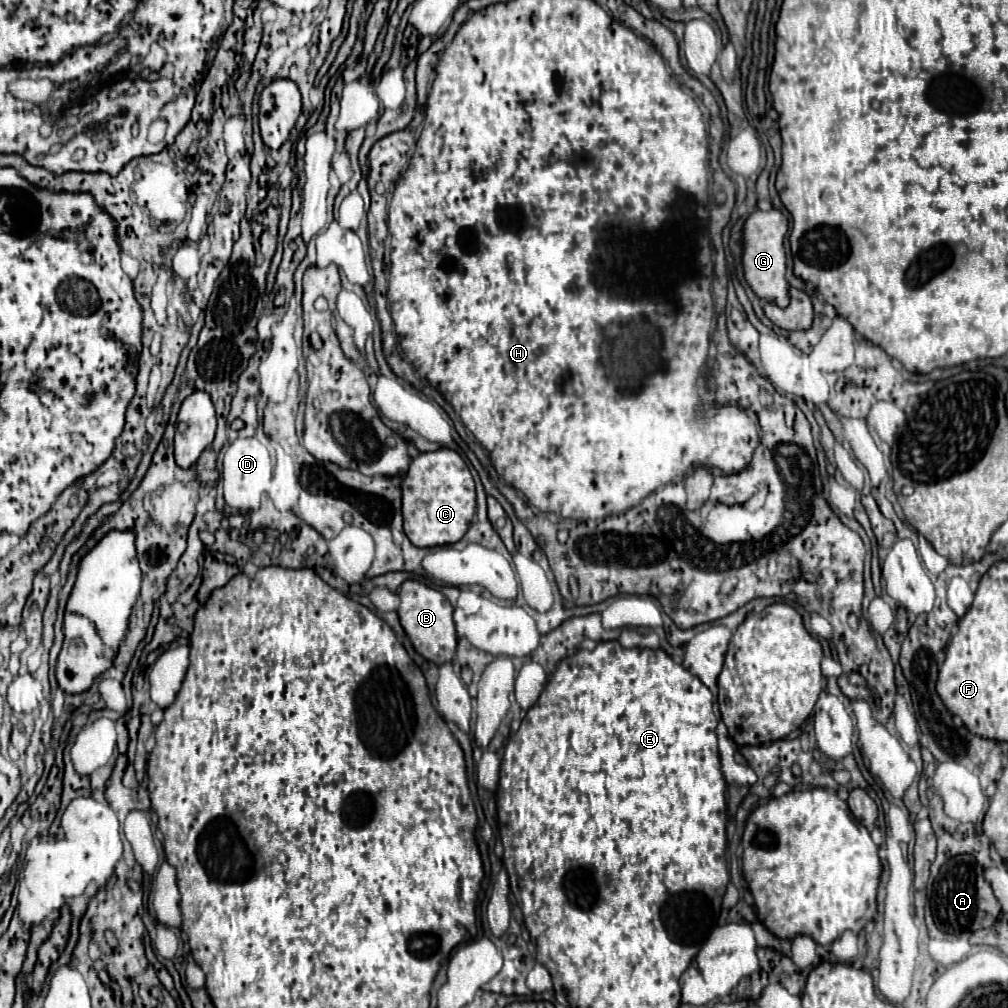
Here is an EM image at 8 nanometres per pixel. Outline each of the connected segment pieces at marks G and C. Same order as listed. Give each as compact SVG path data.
M757 209L747 217L743 225L743 255L741 255L743 277L759 299L775 303L779 307L785 307L789 303L787 281L785 281L785 251L783 251L783 239L787 235L787 229L789 223L785 215L777 209L769 211Z
M441 447L437 451L419 453L401 483L403 491L403 531L415 547L439 547L457 543L475 515L475 485L463 459Z

